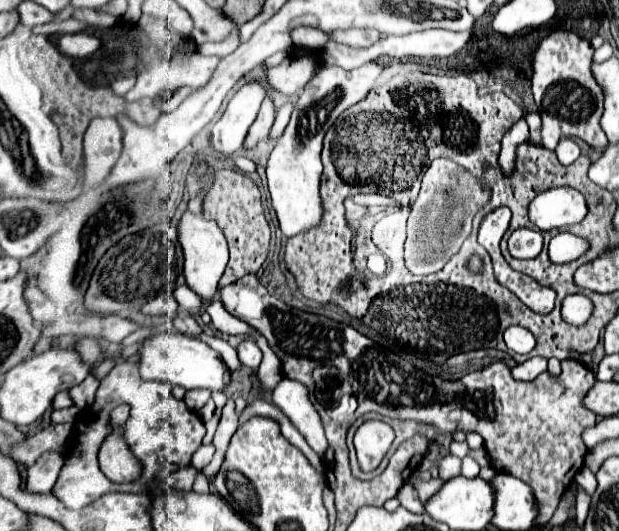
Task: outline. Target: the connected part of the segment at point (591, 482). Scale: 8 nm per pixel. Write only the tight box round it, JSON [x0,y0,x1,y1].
[576,467,597,496]

